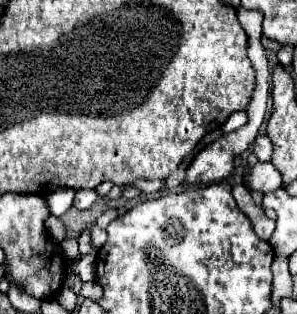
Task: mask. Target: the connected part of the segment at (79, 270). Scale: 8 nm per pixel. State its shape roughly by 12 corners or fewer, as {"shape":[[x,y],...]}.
{"shape":[[85,255],[71,263],[83,281],[95,279],[95,257]]}

